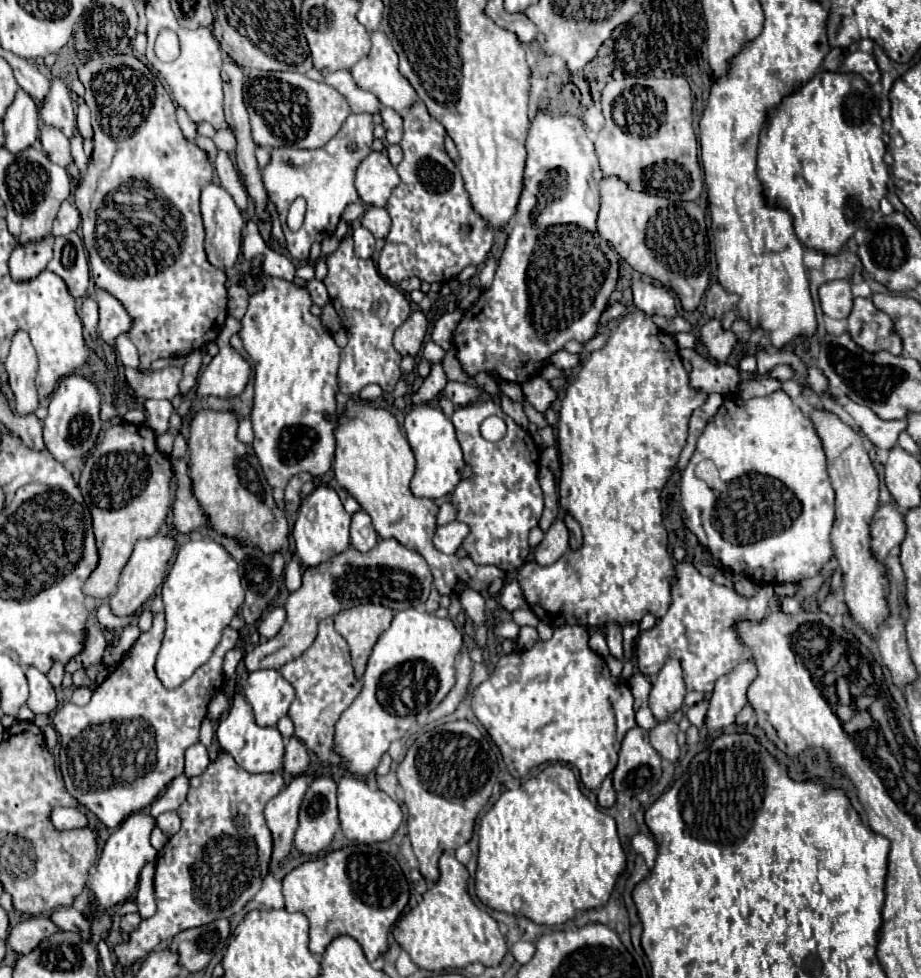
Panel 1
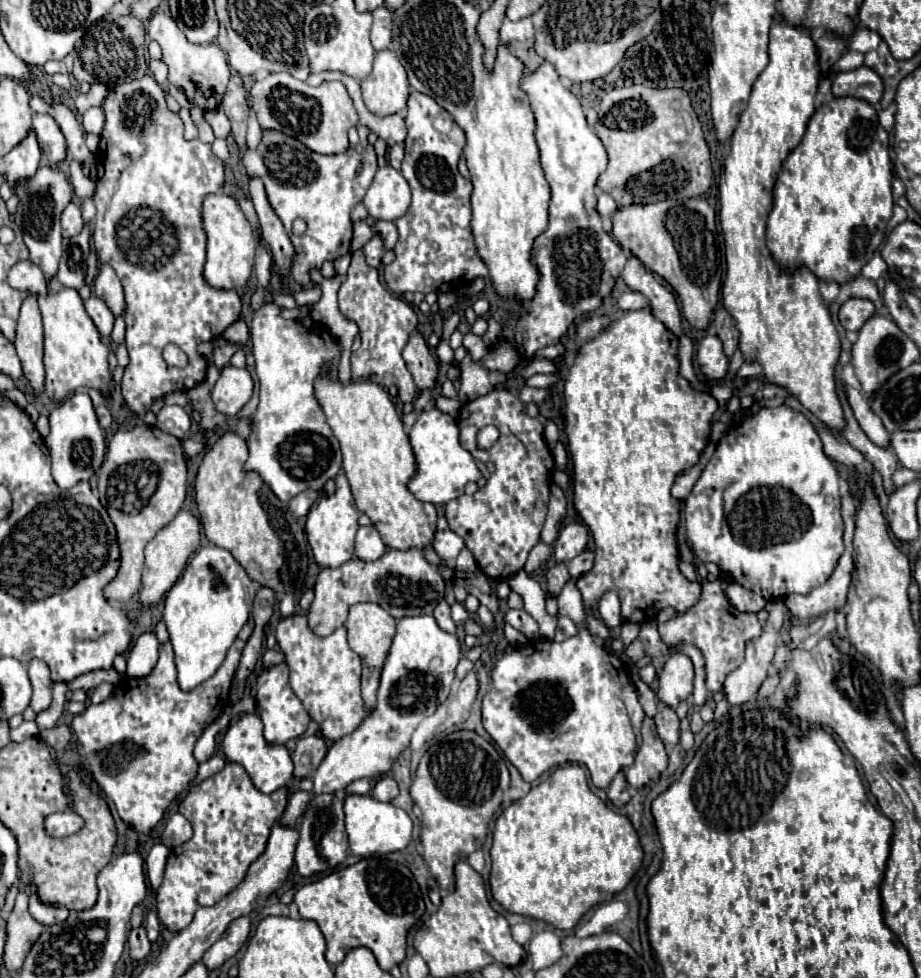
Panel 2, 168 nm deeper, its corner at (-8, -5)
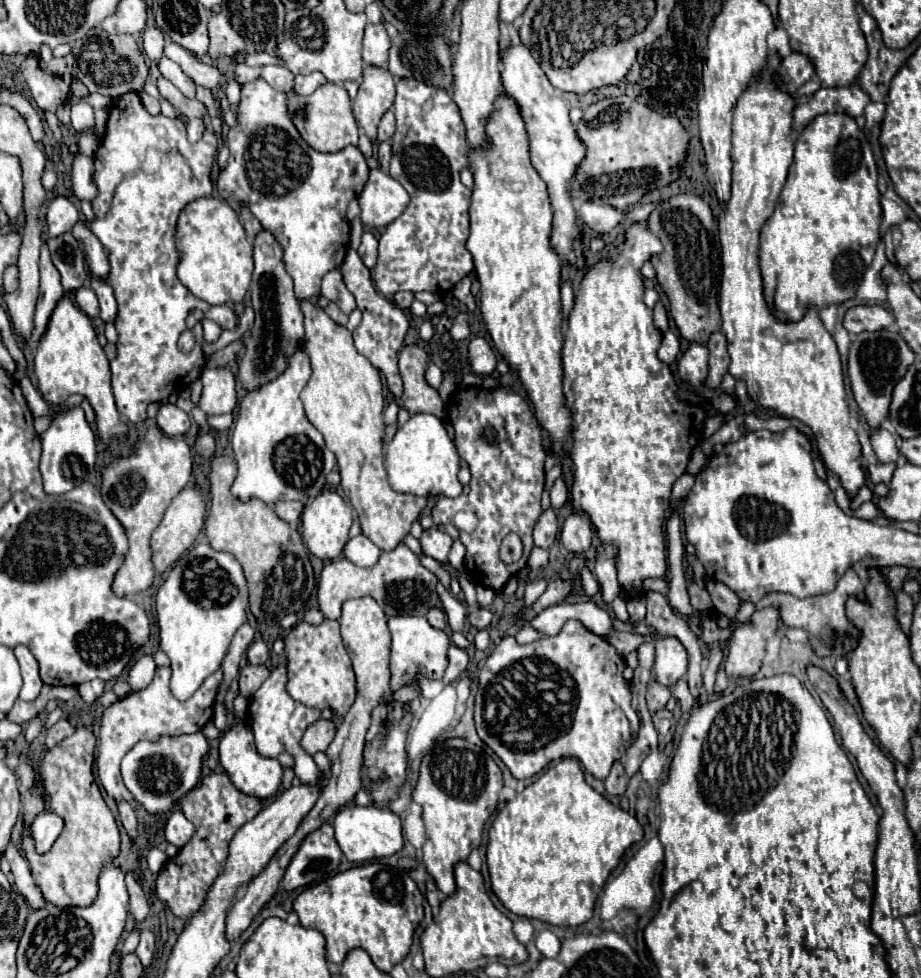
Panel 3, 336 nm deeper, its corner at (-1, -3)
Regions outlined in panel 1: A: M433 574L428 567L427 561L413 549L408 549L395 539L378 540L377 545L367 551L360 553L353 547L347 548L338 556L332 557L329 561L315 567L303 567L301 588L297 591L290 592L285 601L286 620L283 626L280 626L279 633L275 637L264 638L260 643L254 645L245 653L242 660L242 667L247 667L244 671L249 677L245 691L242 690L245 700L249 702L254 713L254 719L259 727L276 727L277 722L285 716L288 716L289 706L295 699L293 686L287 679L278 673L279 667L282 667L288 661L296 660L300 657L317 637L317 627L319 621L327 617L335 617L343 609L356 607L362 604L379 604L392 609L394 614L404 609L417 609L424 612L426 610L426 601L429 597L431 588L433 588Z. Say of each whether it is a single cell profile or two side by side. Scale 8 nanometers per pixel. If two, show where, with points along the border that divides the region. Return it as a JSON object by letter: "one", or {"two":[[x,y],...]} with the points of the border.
{"A":{"two":[[277,670],[275,668],[260,668],[246,673]]}}

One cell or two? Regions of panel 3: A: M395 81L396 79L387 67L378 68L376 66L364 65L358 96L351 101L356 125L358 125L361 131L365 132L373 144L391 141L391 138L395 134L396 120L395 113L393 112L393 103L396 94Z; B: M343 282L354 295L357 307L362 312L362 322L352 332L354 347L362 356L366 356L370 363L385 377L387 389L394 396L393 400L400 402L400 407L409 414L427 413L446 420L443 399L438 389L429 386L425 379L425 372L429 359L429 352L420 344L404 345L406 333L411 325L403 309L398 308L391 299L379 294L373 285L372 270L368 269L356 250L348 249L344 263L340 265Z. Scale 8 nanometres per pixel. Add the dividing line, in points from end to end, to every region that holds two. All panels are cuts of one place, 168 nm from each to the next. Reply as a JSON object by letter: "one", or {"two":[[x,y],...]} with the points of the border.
{"A":{"two":[[392,108],[378,122],[376,129],[377,142]]},"B":{"two":[[403,344],[396,356],[397,369],[402,382],[400,401]]}}

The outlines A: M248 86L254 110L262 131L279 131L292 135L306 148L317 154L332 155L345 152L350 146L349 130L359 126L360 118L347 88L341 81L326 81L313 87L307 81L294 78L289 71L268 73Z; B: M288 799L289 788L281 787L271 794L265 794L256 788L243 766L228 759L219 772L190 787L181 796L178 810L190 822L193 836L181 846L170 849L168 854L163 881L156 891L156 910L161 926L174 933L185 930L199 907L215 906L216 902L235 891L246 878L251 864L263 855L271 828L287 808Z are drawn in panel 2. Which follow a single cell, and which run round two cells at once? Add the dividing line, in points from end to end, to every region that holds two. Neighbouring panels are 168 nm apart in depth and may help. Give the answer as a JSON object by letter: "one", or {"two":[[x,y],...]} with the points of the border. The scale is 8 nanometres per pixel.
{"A":"one","B":"one"}

